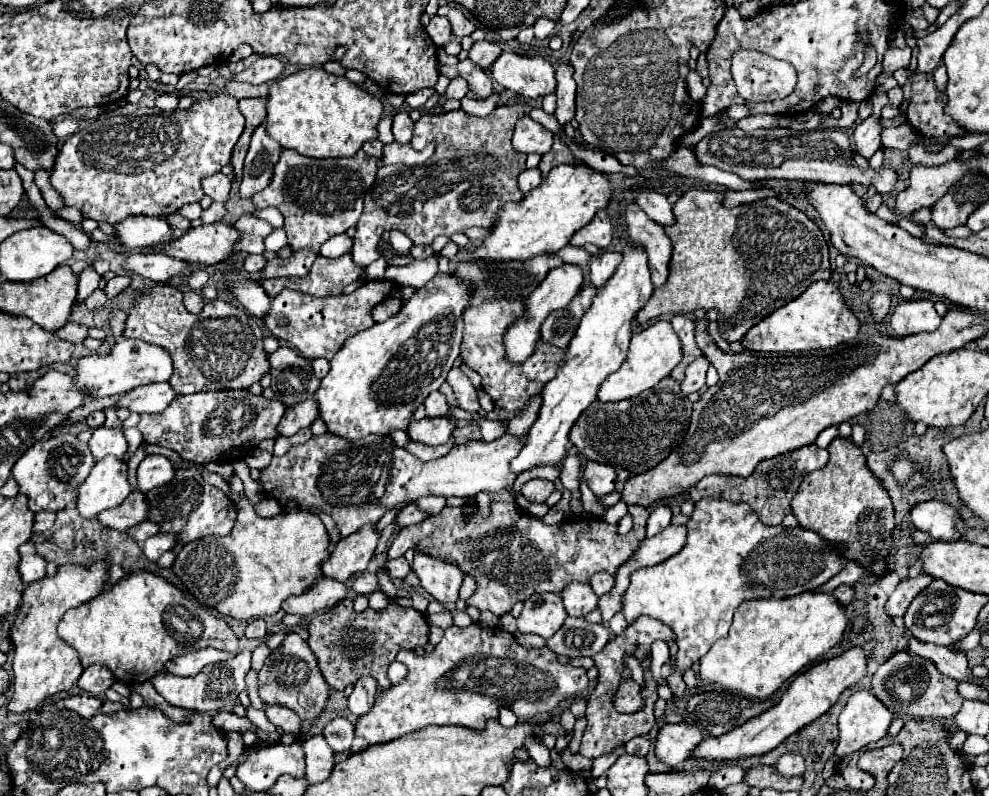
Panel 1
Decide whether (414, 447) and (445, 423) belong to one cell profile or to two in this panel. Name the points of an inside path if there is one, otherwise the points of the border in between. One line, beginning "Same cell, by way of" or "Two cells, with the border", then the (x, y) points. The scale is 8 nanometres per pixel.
Two cells, with the border (410, 440), (415, 440), (416, 442), (427, 444), (428, 446), (436, 447), (447, 444), (454, 437)

